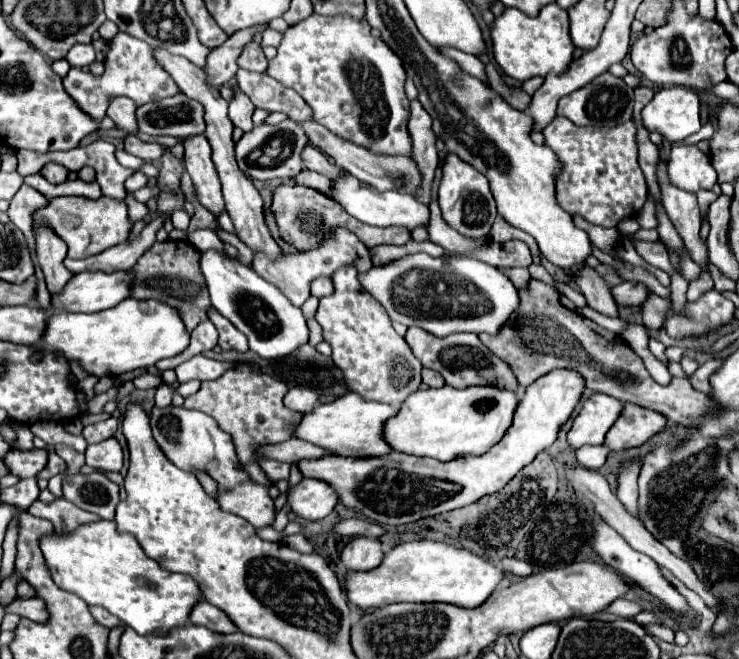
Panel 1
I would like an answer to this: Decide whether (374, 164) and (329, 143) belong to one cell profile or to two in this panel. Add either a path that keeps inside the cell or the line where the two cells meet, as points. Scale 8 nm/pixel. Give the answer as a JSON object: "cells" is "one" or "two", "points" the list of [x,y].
{"cells":"one","points":[[351,157]]}

